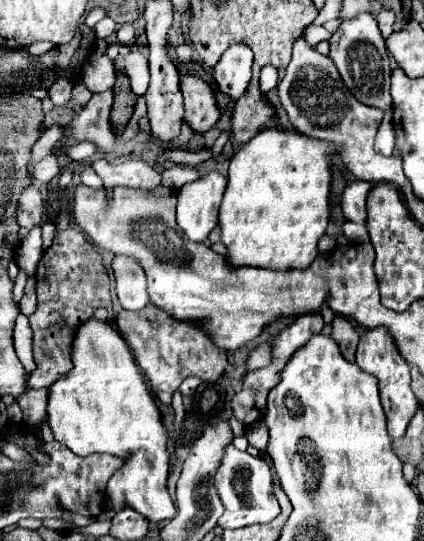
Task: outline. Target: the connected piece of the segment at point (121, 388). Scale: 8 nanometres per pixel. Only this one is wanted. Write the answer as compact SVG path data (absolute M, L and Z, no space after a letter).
M90 317L76 329L70 355L72 355L74 367L60 381L52 383L50 395L48 395L48 425L54 433L54 439L66 445L72 453L82 455L82 457L90 453L110 453L110 455L120 455L120 457L136 455L136 465L120 467L108 481L106 495L111 507L118 512L126 505L142 513L152 523L172 519L176 513L176 507L166 487L166 479L168 479L166 439L168 435L160 419L160 411L150 397L146 379L140 367L136 365L128 343L112 325L108 325L106 321L98 321L96 317Z

